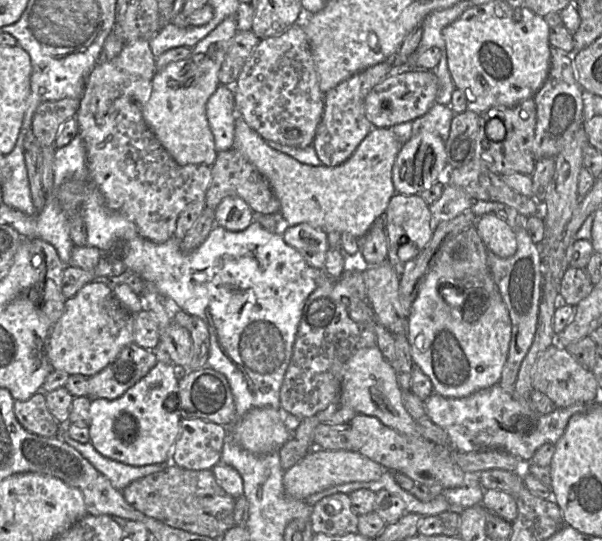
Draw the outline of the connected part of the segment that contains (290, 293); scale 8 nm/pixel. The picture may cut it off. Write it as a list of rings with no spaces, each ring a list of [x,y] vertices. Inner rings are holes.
[[[79,134],[68,145],[56,147],[53,175],[52,193],[47,193],[45,206],[37,217],[37,237],[51,244],[61,261],[70,265],[74,244],[57,194],[61,185],[67,181],[85,182],[82,217],[87,231],[87,245],[105,250],[117,239],[127,240],[127,270],[140,276],[146,284],[153,285],[168,300],[170,311],[180,309],[204,321],[209,332],[208,367],[226,377],[235,402],[236,419],[254,408],[270,407],[279,410],[280,388],[292,357],[303,308],[309,295],[325,277],[325,270],[310,266],[294,247],[285,242],[282,233],[269,232],[255,220],[245,230],[238,232],[215,225],[205,241],[189,253],[182,252],[180,239],[174,236],[163,243],[154,243],[141,237],[132,221],[108,207],[103,194],[90,179],[86,147]]]

